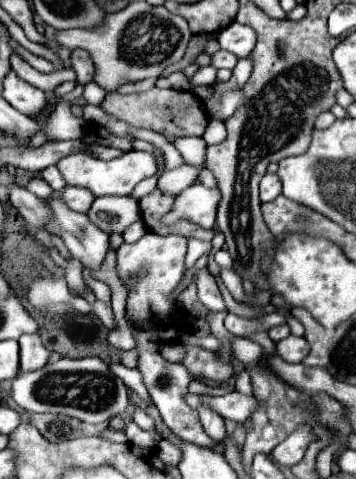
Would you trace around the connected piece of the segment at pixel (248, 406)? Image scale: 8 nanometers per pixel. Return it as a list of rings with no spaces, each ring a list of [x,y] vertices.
[[[231,392],[225,396],[205,396],[205,394],[187,394],[185,402],[191,408],[199,408],[199,406],[207,406],[213,412],[217,412],[223,418],[231,418],[239,424],[243,424],[251,412],[255,412],[257,408],[257,400],[255,396],[245,396],[239,392]]]

